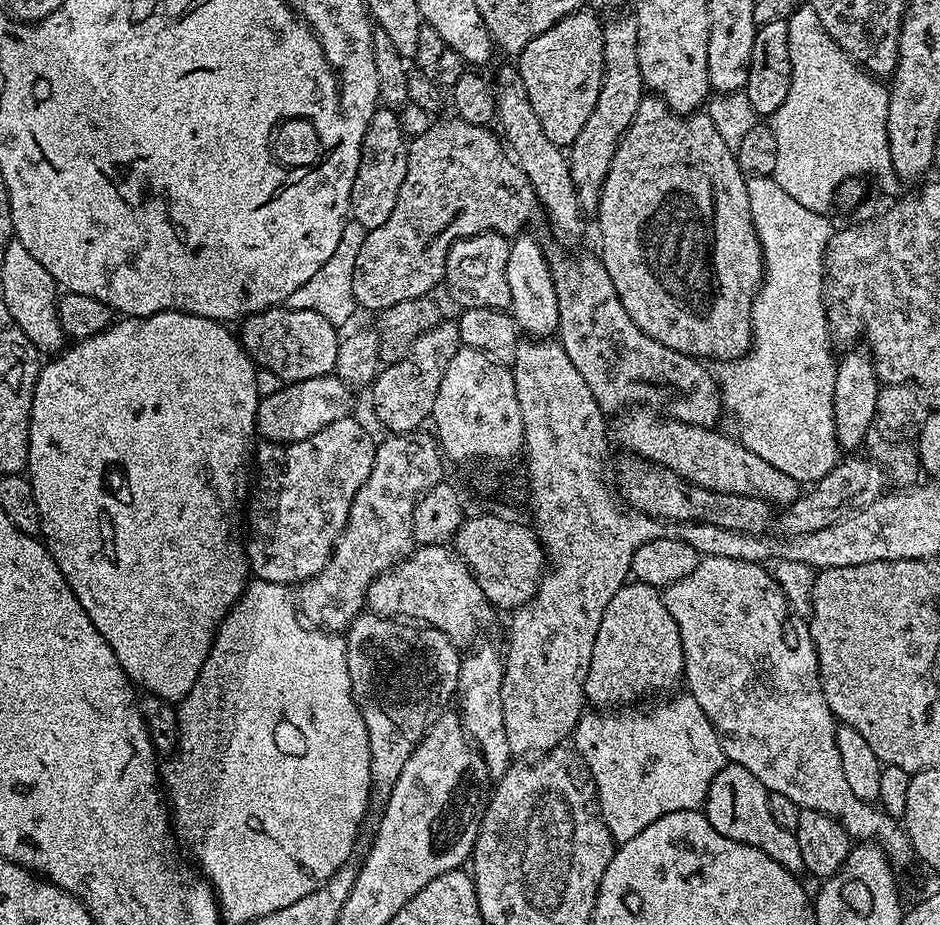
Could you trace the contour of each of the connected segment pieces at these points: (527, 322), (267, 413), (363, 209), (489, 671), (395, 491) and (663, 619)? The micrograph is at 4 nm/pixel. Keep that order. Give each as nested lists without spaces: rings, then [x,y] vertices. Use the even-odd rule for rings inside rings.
[[[520,234],[509,243],[510,258],[506,258],[506,279],[510,286],[512,317],[516,319],[521,333],[532,338],[552,338],[557,335],[558,294],[554,294],[554,278],[549,257],[544,248],[529,234]]]
[[[334,374],[293,380],[276,387],[280,388],[274,389],[269,396],[267,393],[256,411],[256,431],[265,441],[293,444],[302,438],[310,438],[310,434],[318,434],[318,430],[330,426],[330,422],[347,420],[353,415],[353,389]]]
[[[377,107],[362,138],[358,174],[354,174],[354,186],[350,194],[351,219],[361,223],[364,228],[377,228],[386,222],[386,218],[390,218],[394,202],[398,202],[398,190],[402,190],[402,178],[406,178],[408,145],[399,115],[393,109]]]
[[[477,643],[472,653],[460,661],[456,696],[460,709],[458,715],[468,739],[476,745],[488,767],[488,775],[499,778],[513,763],[510,741],[506,738],[506,718],[502,718],[502,678],[504,677],[504,656],[492,644]]]
[[[428,430],[415,432],[398,432],[388,434],[376,445],[374,454],[374,470],[370,470],[370,478],[362,482],[362,490],[354,498],[350,506],[348,521],[343,534],[338,538],[336,549],[326,566],[314,578],[299,585],[294,600],[298,612],[305,621],[311,622],[321,630],[332,634],[340,634],[348,625],[365,611],[368,599],[368,587],[389,568],[395,568],[402,560],[408,559],[417,547],[414,538],[414,506],[433,486],[445,479],[445,457],[440,451],[440,442]]]
[[[623,584],[618,594],[610,598],[610,606],[606,606],[598,626],[598,638],[594,638],[594,654],[584,683],[587,703],[600,710],[628,706],[647,688],[679,685],[683,674],[682,636],[678,634],[678,624],[670,618],[670,610],[666,610],[663,595],[651,584]]]

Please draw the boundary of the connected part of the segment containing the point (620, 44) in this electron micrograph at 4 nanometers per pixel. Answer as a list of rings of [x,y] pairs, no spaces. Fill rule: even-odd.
[[[616,14],[611,18],[613,20],[605,19],[604,25],[604,77],[602,78],[602,90],[598,90],[598,102],[594,102],[594,110],[590,114],[590,119],[587,120],[586,126],[582,126],[582,131],[578,133],[578,138],[574,138],[574,142],[570,146],[570,151],[567,153],[568,165],[570,166],[570,178],[574,178],[574,186],[576,187],[576,193],[578,194],[578,202],[585,213],[595,213],[596,208],[600,205],[600,195],[604,189],[604,183],[606,182],[606,174],[610,170],[610,162],[614,162],[614,154],[618,150],[620,145],[620,139],[624,136],[624,131],[627,130],[634,122],[634,114],[638,114],[638,106],[641,100],[646,95],[646,89],[644,86],[644,79],[642,78],[642,70],[638,66],[638,26],[636,25],[635,15],[628,14],[628,16],[620,16],[624,14]]]

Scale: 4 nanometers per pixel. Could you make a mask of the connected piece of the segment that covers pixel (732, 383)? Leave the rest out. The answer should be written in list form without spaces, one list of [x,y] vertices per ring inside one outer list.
[[[750,176],[747,181],[750,216],[764,252],[764,283],[752,304],[751,348],[739,360],[723,361],[714,375],[723,411],[736,419],[734,432],[740,444],[746,450],[754,450],[758,458],[766,458],[774,470],[790,474],[802,486],[811,486],[834,467],[833,457],[817,453],[813,441],[804,437],[804,427],[805,430],[809,427],[817,411],[816,403],[825,406],[832,402],[834,394],[838,360],[832,357],[834,333],[828,323],[824,275],[824,252],[832,240],[834,227],[825,213],[806,210],[806,206],[794,202],[771,176]]]

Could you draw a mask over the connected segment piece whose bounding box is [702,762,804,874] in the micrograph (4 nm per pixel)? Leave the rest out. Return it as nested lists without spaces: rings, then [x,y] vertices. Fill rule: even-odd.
[[[725,763],[722,770],[714,776],[714,782],[710,782],[710,790],[706,794],[702,805],[702,811],[710,826],[718,830],[726,838],[734,838],[734,842],[742,842],[746,846],[754,846],[762,850],[762,854],[770,854],[774,862],[781,864],[786,870],[797,874],[804,872],[802,854],[798,850],[795,832],[782,830],[778,822],[770,814],[770,802],[768,801],[768,789],[746,770],[746,766]]]

